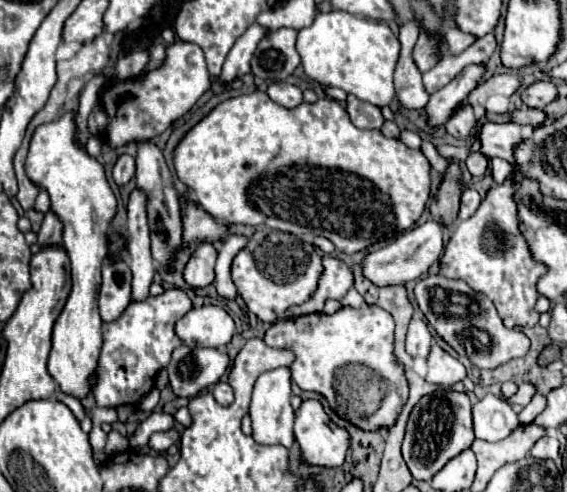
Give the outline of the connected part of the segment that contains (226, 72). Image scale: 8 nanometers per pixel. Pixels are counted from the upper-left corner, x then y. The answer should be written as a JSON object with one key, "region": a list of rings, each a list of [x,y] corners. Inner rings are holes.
{"region":[[[253,24],[247,28],[247,32],[233,44],[233,48],[229,50],[227,58],[225,58],[225,64],[223,64],[223,72],[219,76],[219,80],[223,84],[229,84],[231,80],[239,78],[239,76],[245,76],[251,72],[251,66],[249,66],[249,60],[259,44],[259,40],[265,36],[267,32],[259,26],[259,24]]]}

